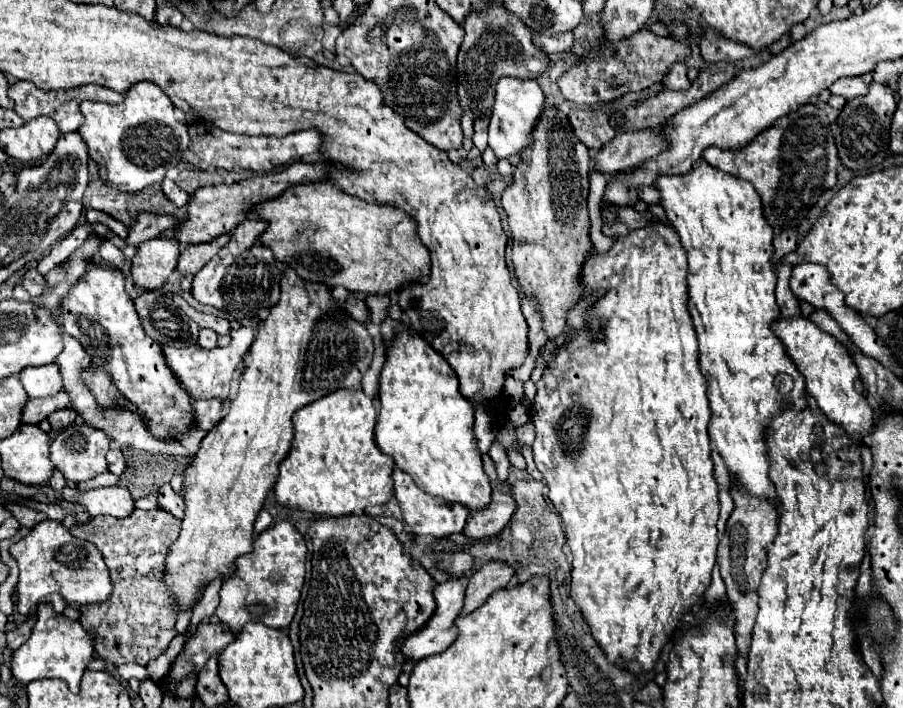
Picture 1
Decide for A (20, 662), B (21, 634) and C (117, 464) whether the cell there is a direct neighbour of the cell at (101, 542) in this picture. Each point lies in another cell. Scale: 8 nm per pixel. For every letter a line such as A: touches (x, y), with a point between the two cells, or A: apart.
A: touches (90, 633)
B: apart
C: apart

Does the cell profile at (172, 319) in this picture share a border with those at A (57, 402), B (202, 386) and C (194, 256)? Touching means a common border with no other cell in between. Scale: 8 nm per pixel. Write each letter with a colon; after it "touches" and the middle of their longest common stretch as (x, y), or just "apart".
A: apart
B: touches (179, 347)
C: apart

